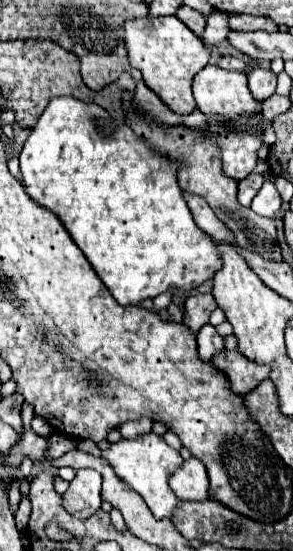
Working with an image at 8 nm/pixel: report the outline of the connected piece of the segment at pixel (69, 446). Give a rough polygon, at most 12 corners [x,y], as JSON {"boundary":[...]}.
{"boundary":[[54,432],[46,456],[58,458],[76,448],[74,438]]}

